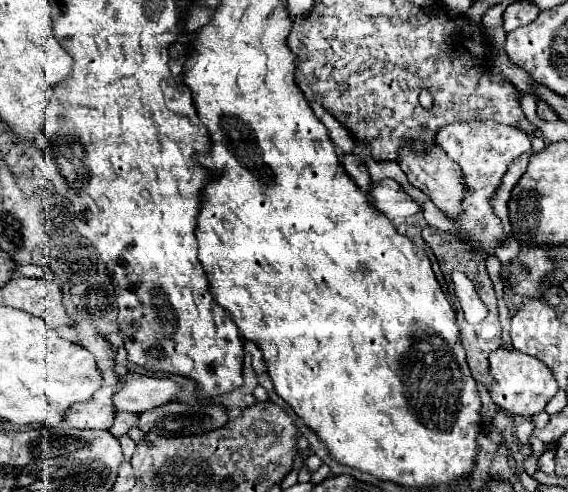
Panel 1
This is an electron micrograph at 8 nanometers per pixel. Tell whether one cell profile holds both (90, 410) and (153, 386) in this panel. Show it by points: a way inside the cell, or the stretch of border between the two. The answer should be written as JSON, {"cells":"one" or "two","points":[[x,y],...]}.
{"cells":"two","points":[[116,412],[113,403],[113,397],[121,390],[122,384],[124,383],[124,378]]}

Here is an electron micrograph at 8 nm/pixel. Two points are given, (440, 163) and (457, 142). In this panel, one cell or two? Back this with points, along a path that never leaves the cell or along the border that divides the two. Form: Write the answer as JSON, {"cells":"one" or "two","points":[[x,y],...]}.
{"cells":"two","points":[[436,144],[442,147],[455,163],[458,163],[458,166],[462,169],[464,182],[468,187],[464,200],[464,213],[460,219],[455,221]]}

